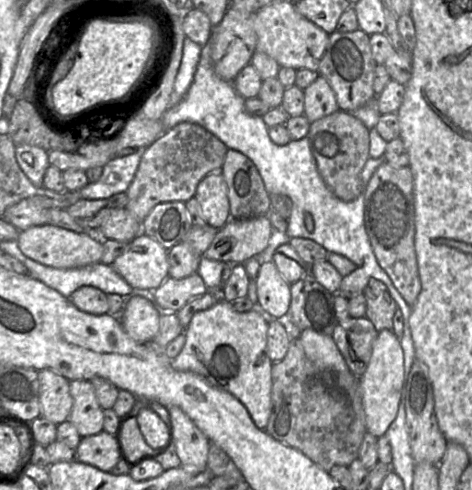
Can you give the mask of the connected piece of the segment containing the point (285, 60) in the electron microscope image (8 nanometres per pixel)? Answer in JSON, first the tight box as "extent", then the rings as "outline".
{"extent":[253,1,329,71],"outline":[[[288,1],[272,2],[253,14],[257,36],[256,51],[261,51],[277,61],[280,67],[306,68],[317,71],[325,53],[329,34],[301,15]]]}

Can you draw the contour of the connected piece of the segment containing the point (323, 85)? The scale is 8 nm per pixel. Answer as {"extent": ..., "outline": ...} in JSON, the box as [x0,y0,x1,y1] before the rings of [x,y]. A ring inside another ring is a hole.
{"extent":[304,76,339,124],"outline":[[[318,76],[304,91],[304,114],[310,124],[339,110],[336,96],[323,76]]]}

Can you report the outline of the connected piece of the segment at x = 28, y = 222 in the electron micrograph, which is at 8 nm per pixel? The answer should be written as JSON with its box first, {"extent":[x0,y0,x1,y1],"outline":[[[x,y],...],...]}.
{"extent":[1,199,50,231],"outline":[[[25,199],[8,207],[1,218],[19,231],[24,231],[33,226],[49,224],[50,210]]]}

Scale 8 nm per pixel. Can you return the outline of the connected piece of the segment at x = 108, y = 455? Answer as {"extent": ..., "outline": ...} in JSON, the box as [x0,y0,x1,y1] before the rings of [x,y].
{"extent":[76,431,120,472],"outline":[[[101,431],[81,439],[76,450],[76,459],[103,472],[110,472],[120,461],[113,435]]]}

